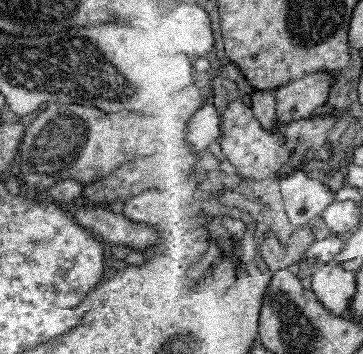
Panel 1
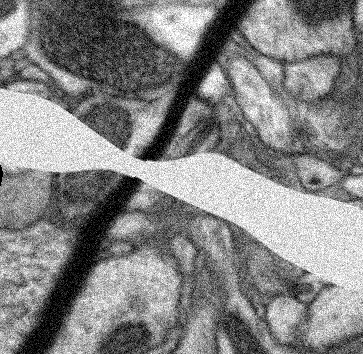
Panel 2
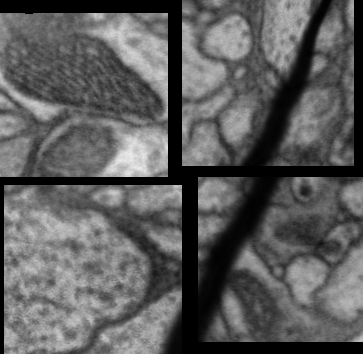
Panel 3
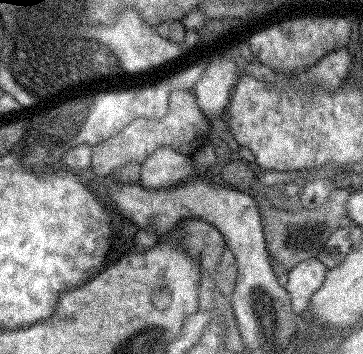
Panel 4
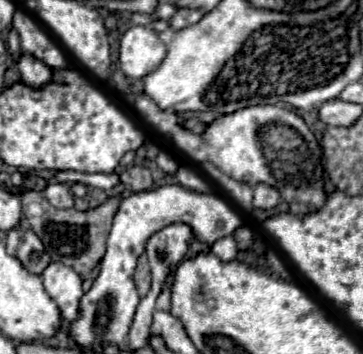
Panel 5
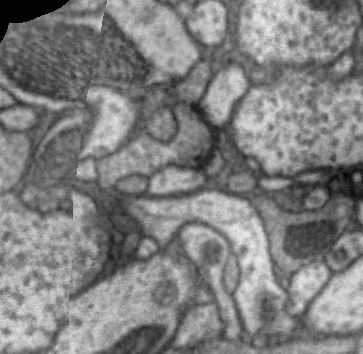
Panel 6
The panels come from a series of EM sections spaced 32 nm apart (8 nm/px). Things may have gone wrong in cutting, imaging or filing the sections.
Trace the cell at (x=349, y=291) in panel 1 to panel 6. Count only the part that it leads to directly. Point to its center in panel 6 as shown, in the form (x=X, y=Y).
(x=304, y=285)

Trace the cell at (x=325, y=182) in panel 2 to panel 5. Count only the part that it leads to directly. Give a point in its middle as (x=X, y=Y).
(x=61, y=199)

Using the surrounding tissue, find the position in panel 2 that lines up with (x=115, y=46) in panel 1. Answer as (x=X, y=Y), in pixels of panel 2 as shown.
(x=166, y=28)

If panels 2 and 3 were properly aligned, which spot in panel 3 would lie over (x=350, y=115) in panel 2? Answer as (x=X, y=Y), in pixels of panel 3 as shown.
(x=328, y=103)

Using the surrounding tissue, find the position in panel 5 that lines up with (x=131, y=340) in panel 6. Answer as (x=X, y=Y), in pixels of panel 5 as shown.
(x=237, y=347)

